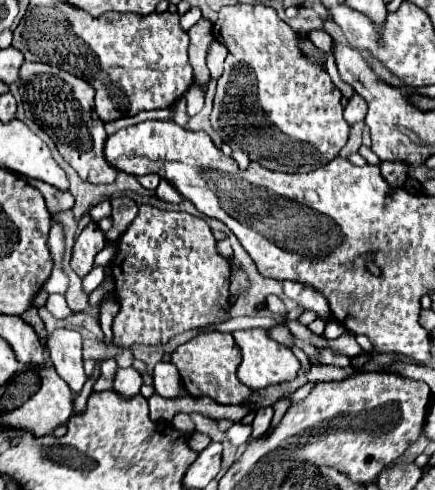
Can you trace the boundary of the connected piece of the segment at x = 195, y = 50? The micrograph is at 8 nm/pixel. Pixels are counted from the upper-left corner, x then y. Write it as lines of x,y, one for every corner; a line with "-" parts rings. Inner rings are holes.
200,18
190,30
188,30
190,43
188,56
192,68
194,68
194,82
196,84
208,84
210,72
206,68
206,56
210,50
210,44
214,40
212,36
212,24
204,18

